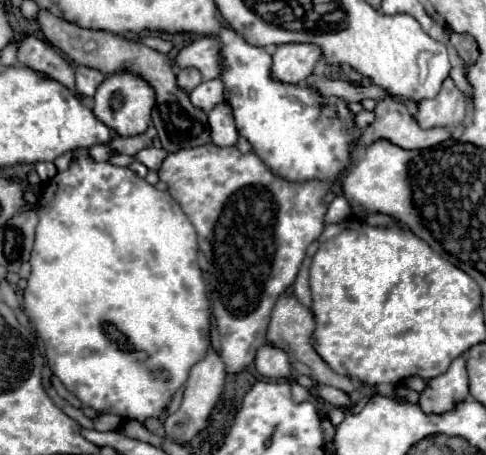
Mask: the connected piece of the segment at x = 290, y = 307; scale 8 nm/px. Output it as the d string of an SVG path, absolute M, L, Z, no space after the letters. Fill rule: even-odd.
M283 293L275 307L273 307L273 313L271 313L271 323L269 323L269 329L267 329L267 343L273 345L273 347L279 347L283 349L293 361L291 361L291 367L299 373L299 375L307 375L311 377L313 381L317 381L319 385L329 385L329 387L337 387L341 389L343 393L351 393L355 389L355 381L349 379L349 377L343 377L343 375L337 375L333 373L325 363L323 359L315 353L315 349L311 347L309 343L309 337L315 329L315 321L313 321L313 313L303 305L299 303L299 299L291 293Z

